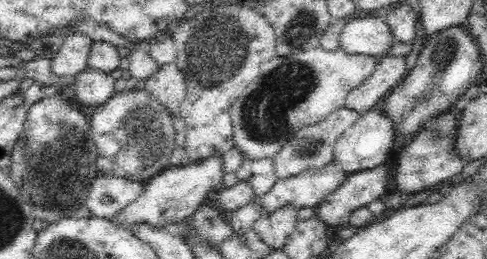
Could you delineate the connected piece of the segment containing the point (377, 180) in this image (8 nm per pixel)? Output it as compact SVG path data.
M385 164L374 166L355 173L349 173L346 182L332 192L318 204L316 209L316 218L324 221L326 225L342 225L348 224L352 212L356 212L358 208L368 207L370 202L383 200L388 191L388 181L390 180L390 169Z

